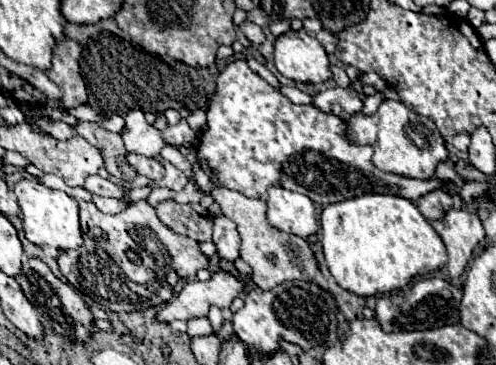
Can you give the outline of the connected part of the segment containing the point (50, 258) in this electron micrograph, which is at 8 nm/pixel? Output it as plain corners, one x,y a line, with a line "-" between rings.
48,245
43,246
42,249
45,253
43,257
44,262
48,265
48,267
51,269
54,275
56,275
59,279
61,279
61,281
67,283
67,280
65,279
65,277
61,275
57,264
57,259
60,251

